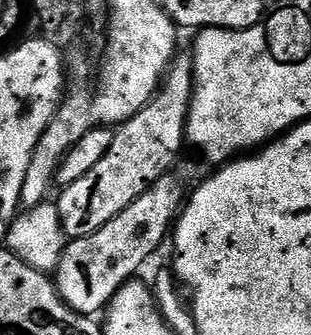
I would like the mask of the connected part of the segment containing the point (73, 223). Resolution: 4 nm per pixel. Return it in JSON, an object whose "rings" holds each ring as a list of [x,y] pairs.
{"rings":[[[183,54],[176,55],[167,68],[163,83],[159,85],[159,91],[155,93],[152,100],[132,120],[118,125],[113,138],[113,146],[109,146],[109,154],[105,154],[105,158],[101,158],[101,162],[97,162],[97,166],[93,166],[93,170],[85,174],[85,178],[77,178],[77,182],[73,182],[58,193],[60,196],[57,197],[57,203],[61,214],[61,224],[68,237],[88,236],[101,230],[105,222],[113,222],[113,218],[117,218],[121,210],[133,206],[133,202],[137,202],[141,194],[148,192],[160,178],[174,169],[171,167],[174,166],[179,151],[185,148],[187,119],[191,110],[191,95],[194,92],[195,65],[192,57],[183,56]]]}

